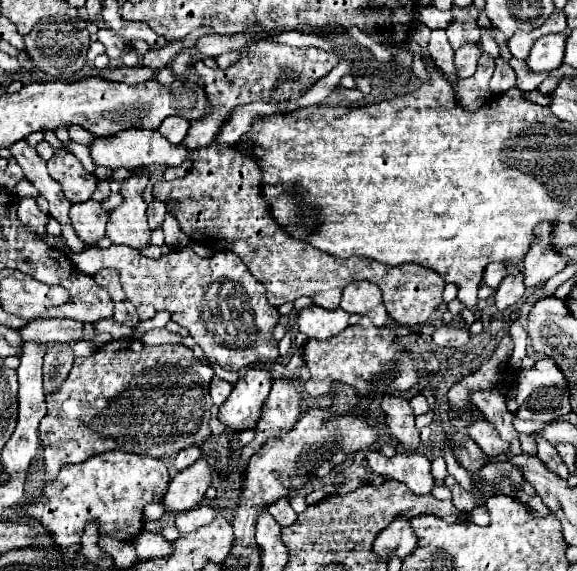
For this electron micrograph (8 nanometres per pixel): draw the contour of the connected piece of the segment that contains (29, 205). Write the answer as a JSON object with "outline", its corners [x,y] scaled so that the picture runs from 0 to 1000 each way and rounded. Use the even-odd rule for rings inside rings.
{"outline":[[[36,347],[33,350],[33,385],[40,389],[40,396],[64,410],[64,413],[81,413],[81,389],[85,389],[85,378],[75,375],[68,364],[64,364],[64,354],[57,347]]]}

